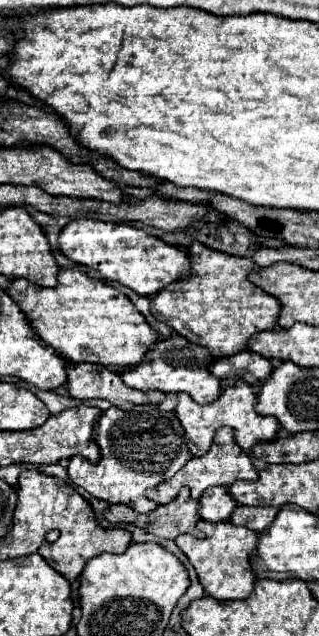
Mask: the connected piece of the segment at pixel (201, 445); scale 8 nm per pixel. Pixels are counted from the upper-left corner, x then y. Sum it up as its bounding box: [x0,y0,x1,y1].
[175,380,279,456]

